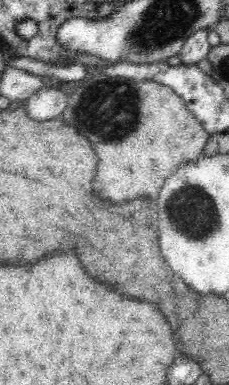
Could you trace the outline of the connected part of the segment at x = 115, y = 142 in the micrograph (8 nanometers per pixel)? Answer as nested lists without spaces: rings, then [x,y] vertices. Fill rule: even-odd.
[[[103,74],[86,76],[71,92],[71,118],[63,122],[75,126],[93,144],[99,156],[93,190],[113,205],[137,197],[157,198],[165,179],[181,163],[203,156],[210,137],[171,88],[153,81],[136,82]]]

